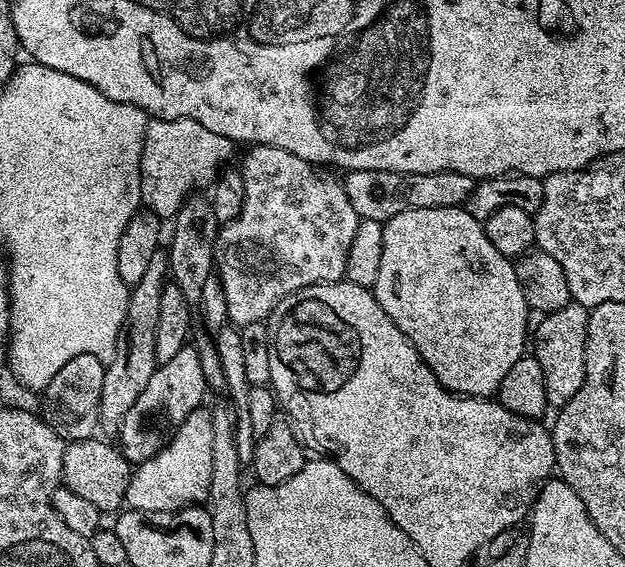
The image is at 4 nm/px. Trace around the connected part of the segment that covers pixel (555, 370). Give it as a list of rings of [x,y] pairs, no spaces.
[[[571,300],[567,306],[537,319],[532,330],[532,357],[544,371],[546,401],[551,407],[560,408],[580,392],[586,375],[586,337],[590,310]]]

